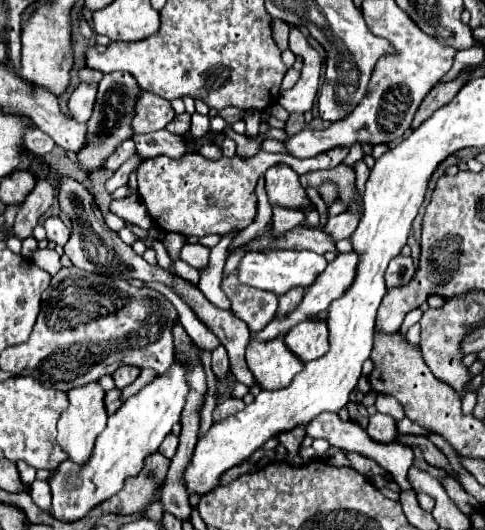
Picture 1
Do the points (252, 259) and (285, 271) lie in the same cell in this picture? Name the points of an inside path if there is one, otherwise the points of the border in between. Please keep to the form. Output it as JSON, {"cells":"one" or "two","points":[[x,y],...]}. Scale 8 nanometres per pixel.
{"cells":"one","points":[[246,262],[252,267]]}

